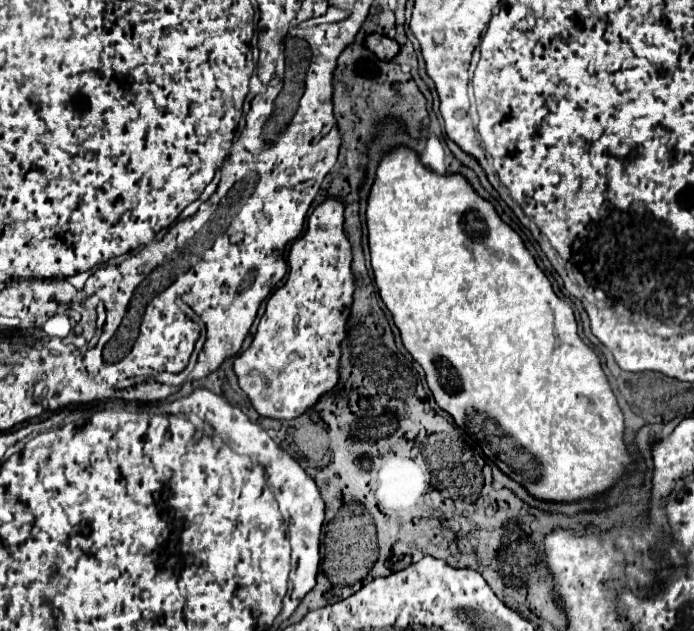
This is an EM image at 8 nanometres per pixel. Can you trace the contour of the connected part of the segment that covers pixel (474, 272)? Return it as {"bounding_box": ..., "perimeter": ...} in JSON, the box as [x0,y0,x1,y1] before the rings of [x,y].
{"bounding_box":[366,146,630,500],"perimeter":[[[394,146],[382,154],[376,180],[370,188],[366,202],[366,226],[368,226],[368,246],[370,246],[370,264],[374,270],[374,282],[380,292],[382,302],[390,310],[394,324],[400,330],[400,338],[404,348],[412,354],[412,358],[424,368],[426,382],[436,404],[446,410],[460,428],[464,428],[470,436],[474,436],[482,448],[482,452],[510,478],[520,482],[532,496],[540,500],[582,500],[592,498],[606,488],[610,488],[622,472],[630,466],[630,456],[626,452],[622,434],[624,434],[624,418],[618,408],[616,396],[602,372],[600,360],[596,352],[586,346],[578,338],[578,326],[570,304],[562,302],[548,282],[546,274],[538,268],[532,254],[526,250],[522,238],[498,216],[494,206],[478,196],[468,178],[460,172],[444,172],[438,174],[422,164],[416,150],[408,146]]]}

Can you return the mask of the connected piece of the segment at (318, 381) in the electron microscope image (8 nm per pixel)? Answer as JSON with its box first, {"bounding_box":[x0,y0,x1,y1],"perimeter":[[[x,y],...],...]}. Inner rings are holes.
{"bounding_box":[234,200,354,420],"perimeter":[[[328,200],[320,204],[308,218],[306,232],[294,240],[288,252],[288,280],[284,286],[276,288],[266,302],[266,312],[260,318],[256,336],[248,350],[244,350],[236,362],[234,372],[238,376],[240,388],[248,394],[252,406],[268,418],[292,420],[300,416],[306,408],[314,406],[324,392],[330,392],[338,384],[338,360],[340,342],[346,334],[346,320],[350,316],[348,306],[352,304],[354,276],[350,270],[352,252],[342,230],[344,224],[344,204],[340,200]]]}

